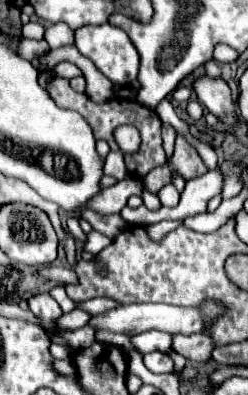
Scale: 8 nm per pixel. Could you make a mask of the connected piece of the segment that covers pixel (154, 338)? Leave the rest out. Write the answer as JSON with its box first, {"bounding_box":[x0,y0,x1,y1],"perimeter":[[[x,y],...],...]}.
{"bounding_box":[131,329,173,353],"perimeter":[[[157,329],[145,331],[139,337],[131,337],[131,341],[141,353],[153,353],[153,351],[169,353],[173,349],[173,335]]]}

